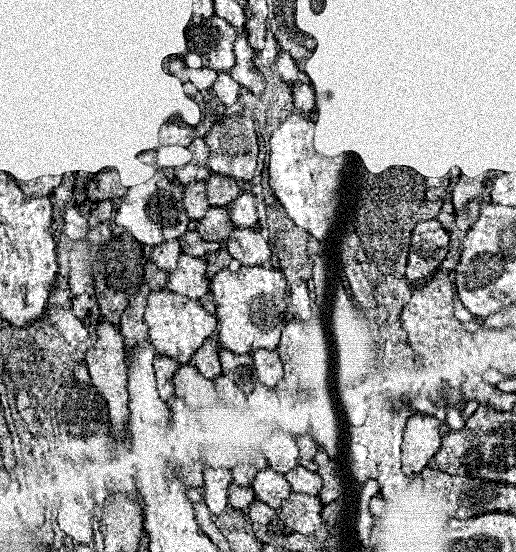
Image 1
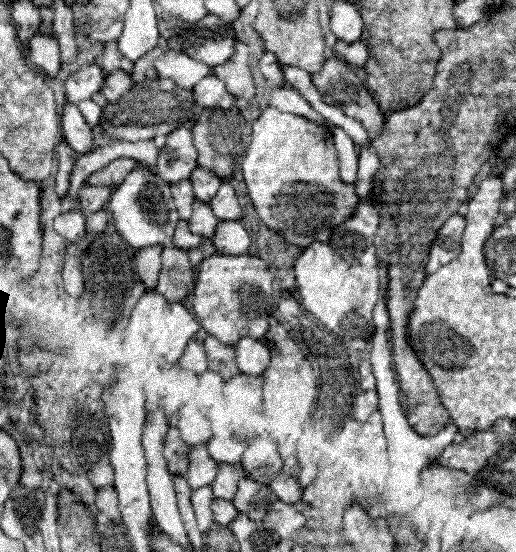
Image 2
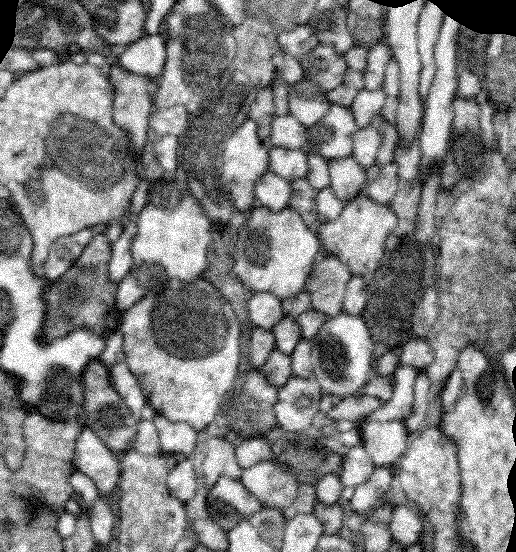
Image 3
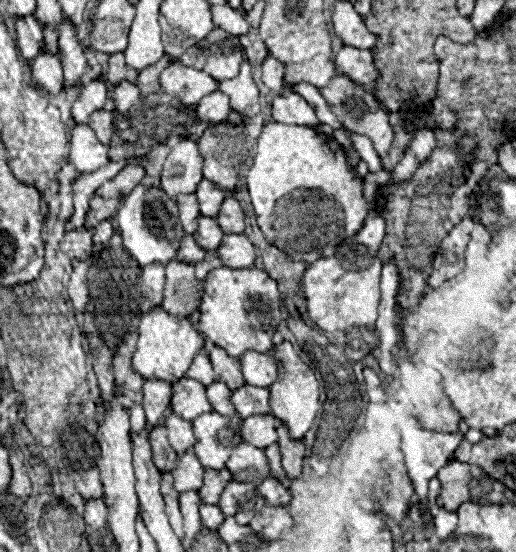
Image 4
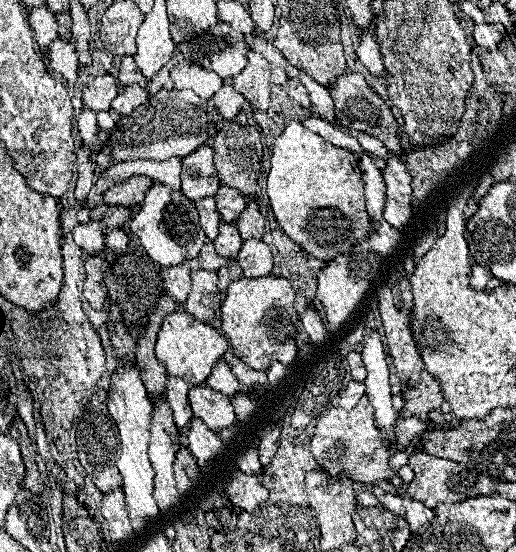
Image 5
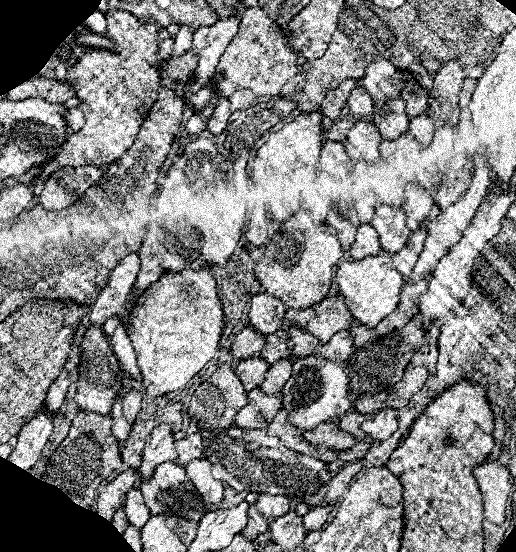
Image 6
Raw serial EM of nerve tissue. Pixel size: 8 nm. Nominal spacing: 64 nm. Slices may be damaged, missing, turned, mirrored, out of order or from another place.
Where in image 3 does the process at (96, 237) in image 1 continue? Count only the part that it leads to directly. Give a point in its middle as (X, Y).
(387, 365)

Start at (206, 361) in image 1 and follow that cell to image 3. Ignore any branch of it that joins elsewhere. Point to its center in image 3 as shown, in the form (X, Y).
(328, 206)

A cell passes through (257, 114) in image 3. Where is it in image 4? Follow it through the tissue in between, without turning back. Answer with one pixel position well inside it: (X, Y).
(293, 452)

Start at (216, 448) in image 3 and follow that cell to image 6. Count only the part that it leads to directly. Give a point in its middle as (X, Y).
(159, 446)

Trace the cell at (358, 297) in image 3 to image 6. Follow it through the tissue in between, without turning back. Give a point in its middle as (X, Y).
(337, 347)

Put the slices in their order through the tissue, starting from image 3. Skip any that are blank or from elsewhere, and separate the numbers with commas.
3, 4, 2, 5, 6, 1

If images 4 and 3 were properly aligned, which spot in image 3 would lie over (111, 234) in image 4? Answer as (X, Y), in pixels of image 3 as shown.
(383, 359)

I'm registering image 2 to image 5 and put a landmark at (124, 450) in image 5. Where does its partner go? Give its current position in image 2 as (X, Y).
(114, 438)

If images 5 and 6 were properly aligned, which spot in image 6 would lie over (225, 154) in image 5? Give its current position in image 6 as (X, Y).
(226, 408)

